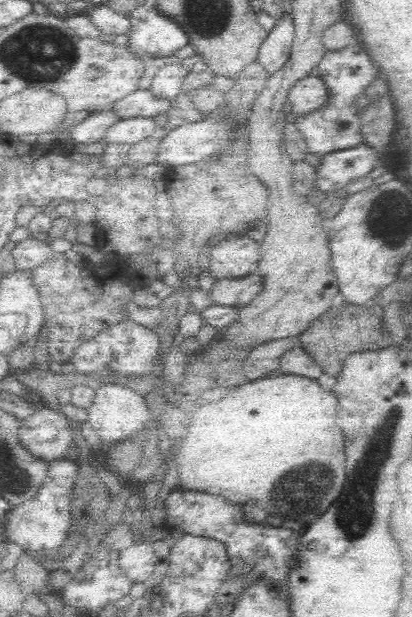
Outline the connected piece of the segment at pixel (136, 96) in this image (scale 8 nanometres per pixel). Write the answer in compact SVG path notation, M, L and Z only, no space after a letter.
M139 89L131 95L127 95L125 99L117 101L111 106L109 111L113 111L123 119L129 118L154 118L155 115L163 115L169 111L172 106L173 99L157 99L149 93L149 89Z

